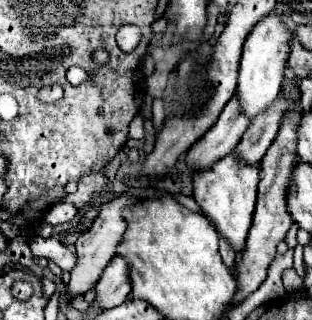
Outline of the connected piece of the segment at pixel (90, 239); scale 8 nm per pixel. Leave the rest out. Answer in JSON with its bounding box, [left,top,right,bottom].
[64,198,136,302]

